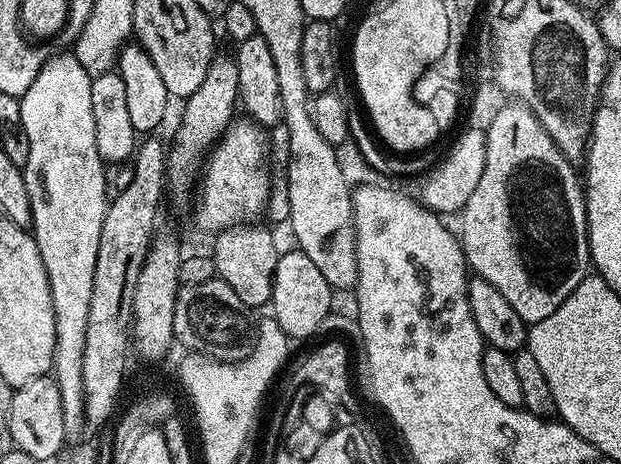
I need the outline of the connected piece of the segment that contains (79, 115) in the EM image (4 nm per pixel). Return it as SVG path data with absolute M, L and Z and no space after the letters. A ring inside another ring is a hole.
M70 51L51 56L39 64L39 73L20 99L21 122L29 134L29 162L23 169L25 186L29 190L31 226L41 258L45 262L51 286L55 311L55 367L53 375L61 390L63 421L68 434L83 430L83 383L81 358L84 350L84 330L87 325L89 298L91 297L93 270L95 269L97 242L101 222L107 213L109 189L104 172L105 161L97 154L97 140L93 130L93 100L91 98L91 73L77 62Z

